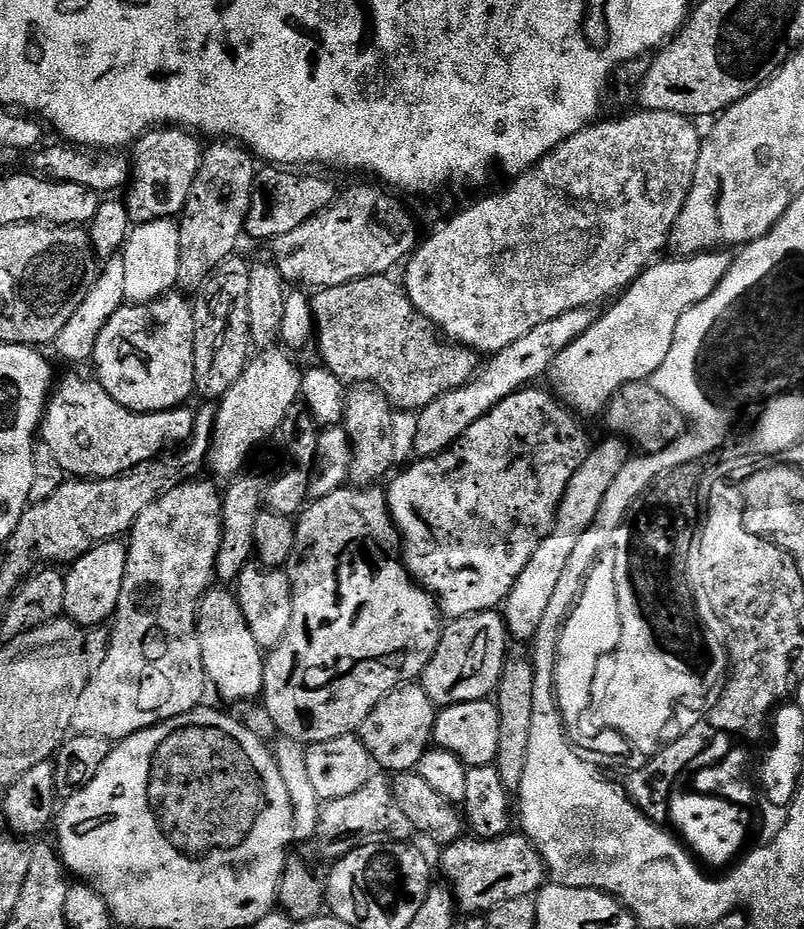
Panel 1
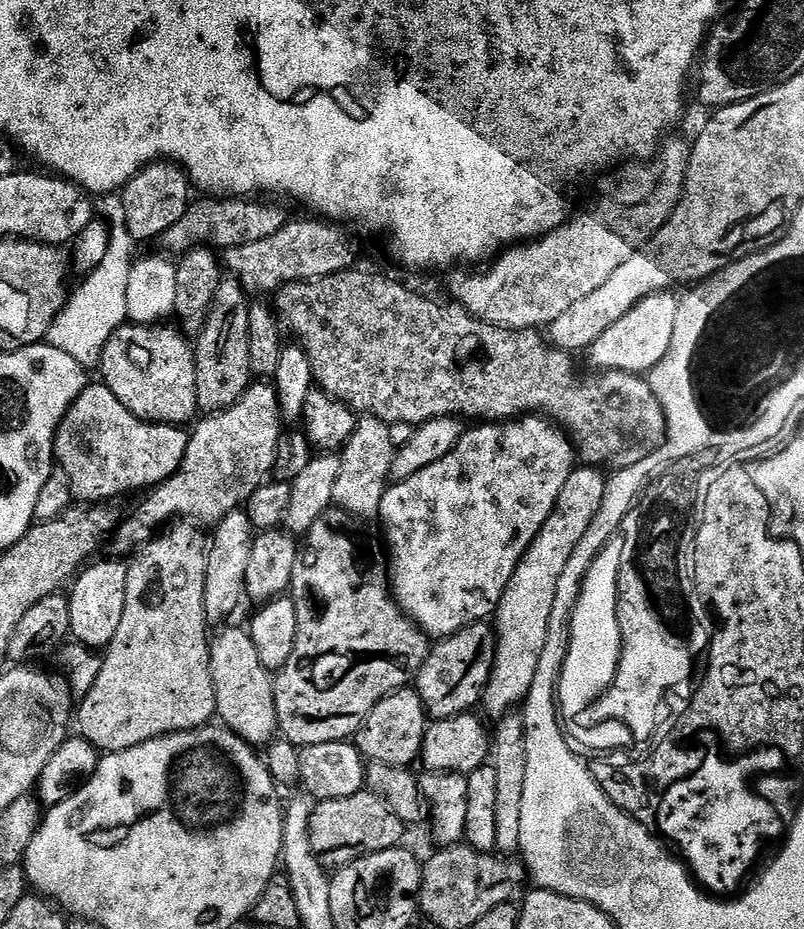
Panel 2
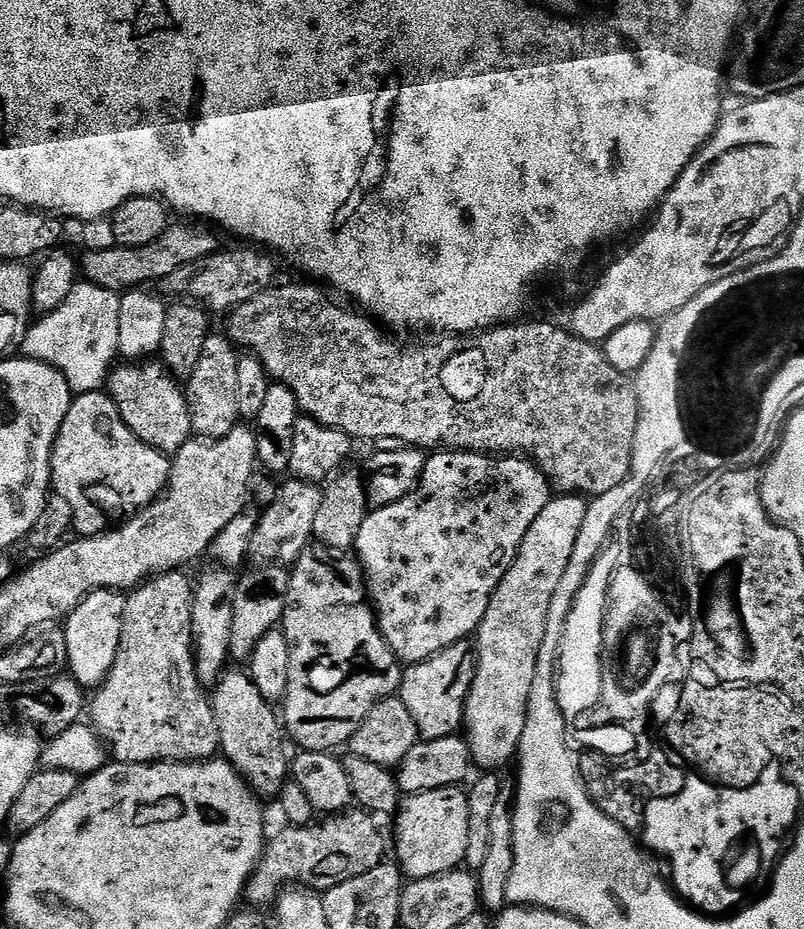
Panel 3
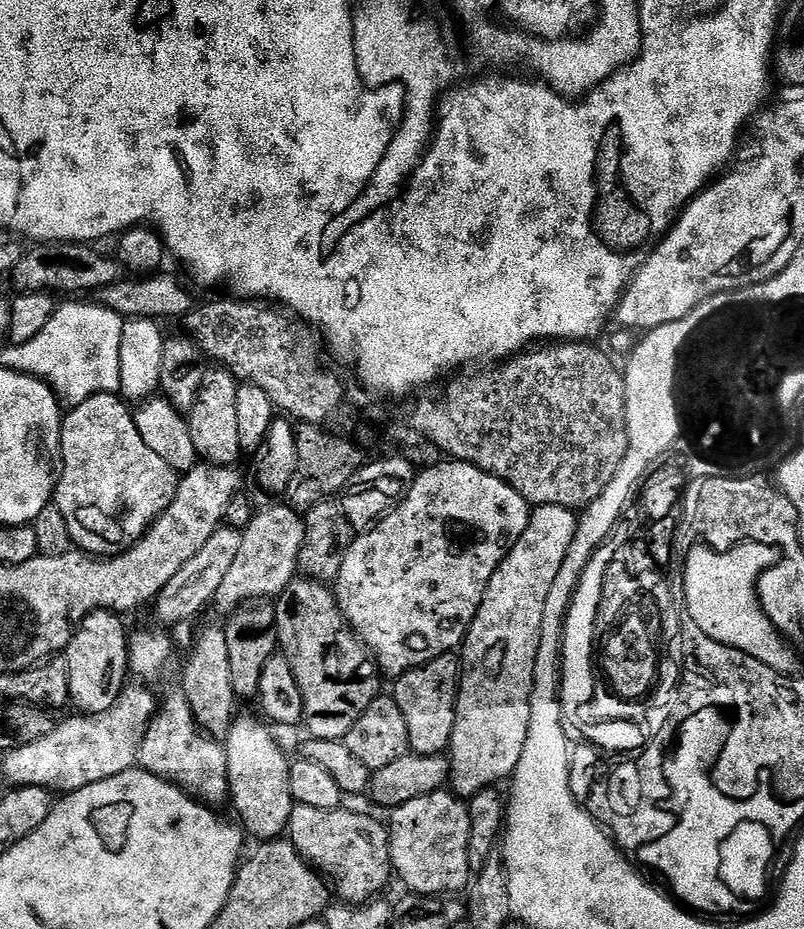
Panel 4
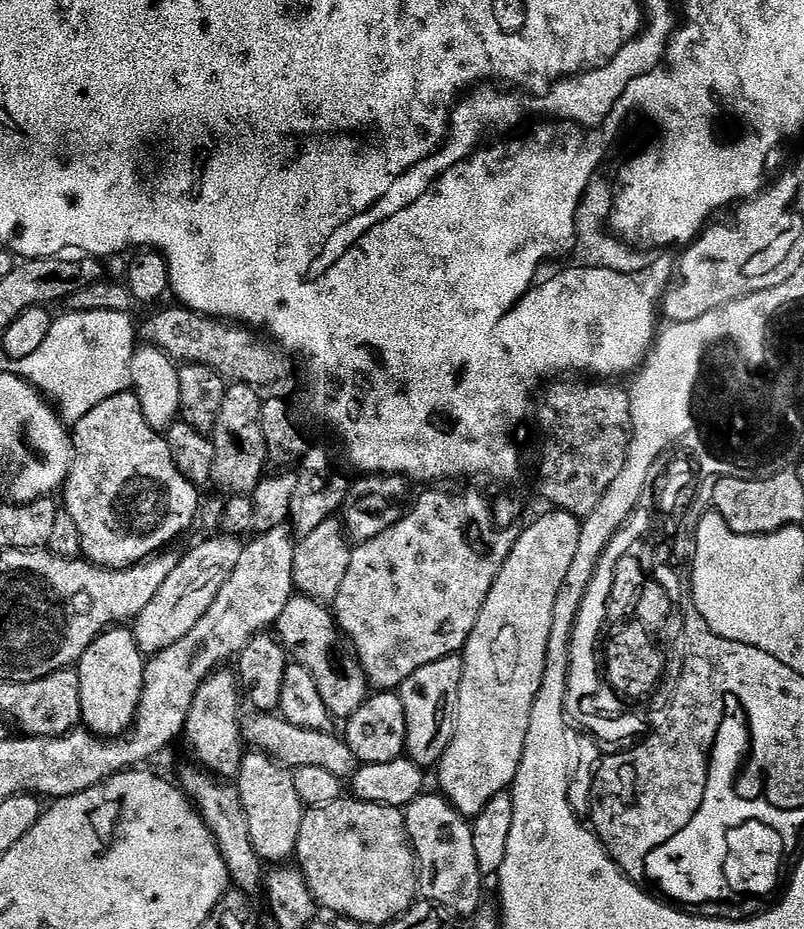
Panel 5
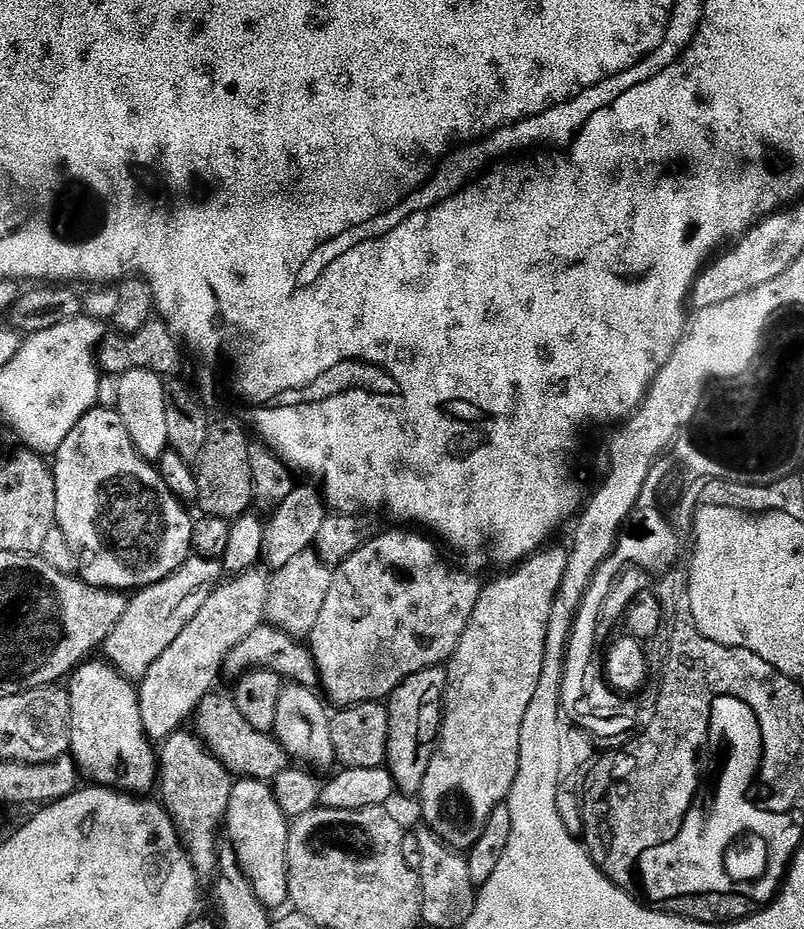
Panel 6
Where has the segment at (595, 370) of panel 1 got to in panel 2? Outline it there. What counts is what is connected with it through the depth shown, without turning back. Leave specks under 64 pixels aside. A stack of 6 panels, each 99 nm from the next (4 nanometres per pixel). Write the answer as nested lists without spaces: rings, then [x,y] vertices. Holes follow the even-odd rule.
[[[671,291],[659,292],[647,296],[638,302],[598,342],[594,342],[590,349],[592,360],[597,364],[597,369],[610,372],[631,372],[633,374],[647,374],[652,368],[662,362],[666,350],[670,350],[670,338],[674,338],[674,318],[676,317],[677,297]]]

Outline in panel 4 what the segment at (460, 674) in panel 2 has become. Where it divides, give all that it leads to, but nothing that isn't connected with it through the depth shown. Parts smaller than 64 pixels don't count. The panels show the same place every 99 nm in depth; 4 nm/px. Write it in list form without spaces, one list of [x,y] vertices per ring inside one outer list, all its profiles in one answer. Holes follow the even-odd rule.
[[[455,655],[439,656],[420,668],[412,668],[395,681],[394,699],[406,718],[408,747],[417,756],[447,753],[456,717],[456,695],[460,693],[462,664]]]

